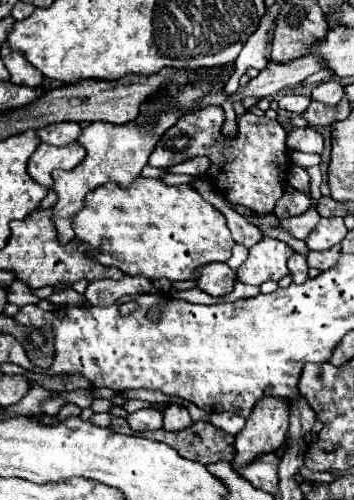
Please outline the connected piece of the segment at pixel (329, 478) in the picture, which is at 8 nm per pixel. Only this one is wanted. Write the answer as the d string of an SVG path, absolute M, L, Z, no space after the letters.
M303 466L300 469L300 474L306 479L309 479L317 483L330 483L336 479L336 476L328 472L313 472L306 468L305 466Z

